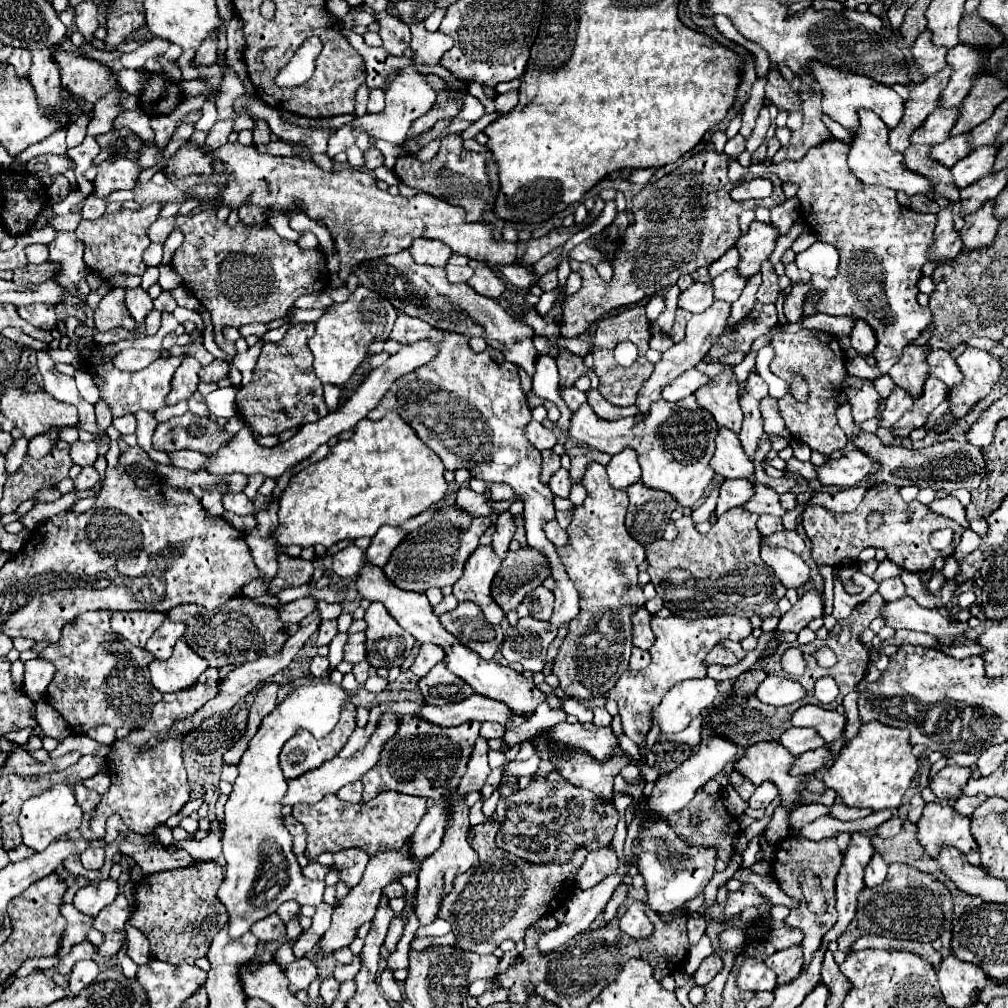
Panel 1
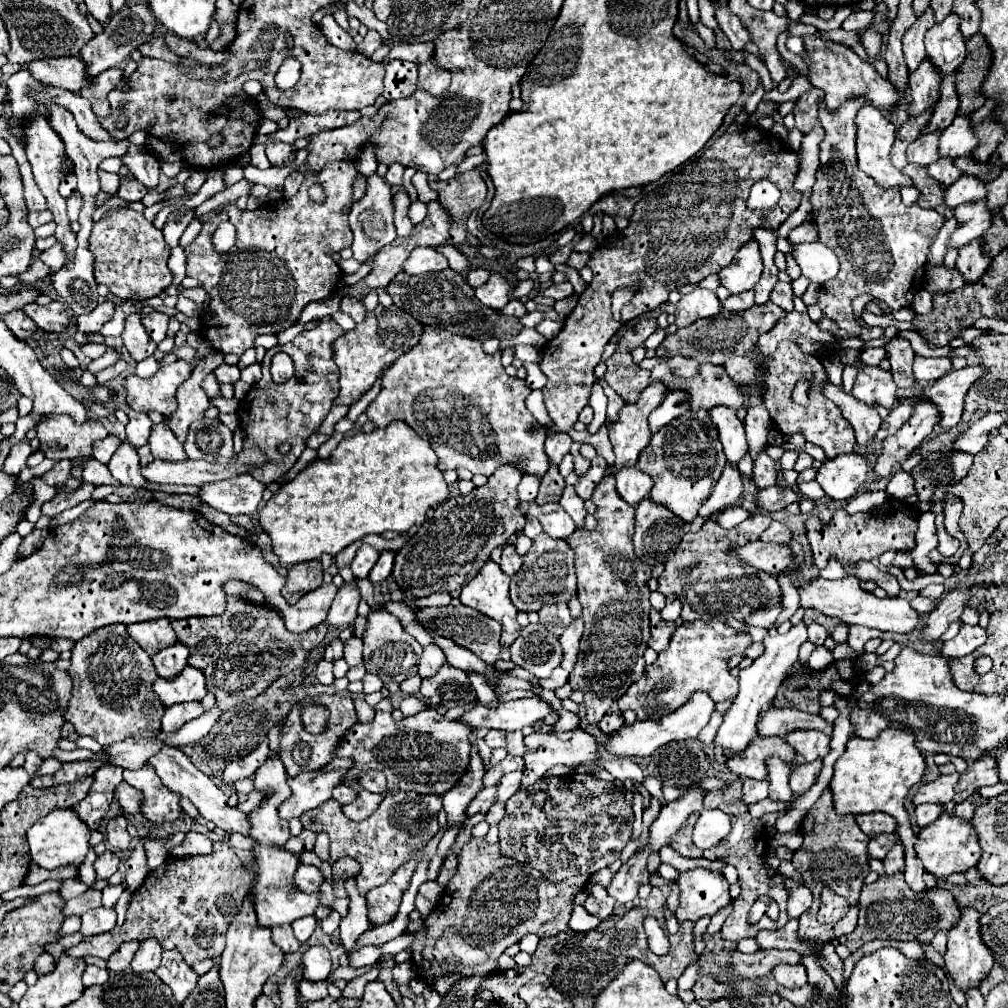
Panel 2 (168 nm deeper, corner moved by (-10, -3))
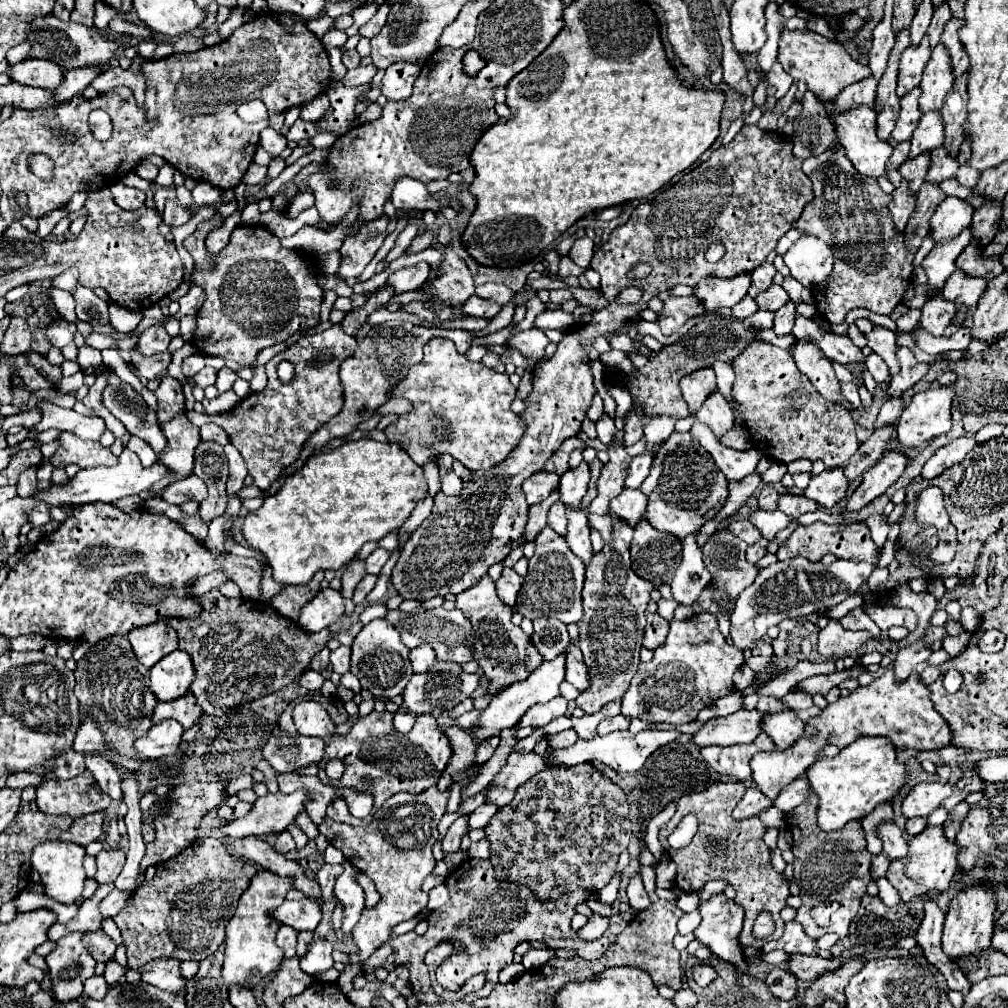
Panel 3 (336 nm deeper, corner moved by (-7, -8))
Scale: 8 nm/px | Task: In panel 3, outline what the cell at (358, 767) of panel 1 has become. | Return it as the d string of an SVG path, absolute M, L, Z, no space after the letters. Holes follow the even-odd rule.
M295 790L291 794L275 792L263 798L257 798L251 812L235 822L229 822L221 828L223 834L229 836L265 836L265 834L281 834L289 824L295 822L297 814L305 812L309 804L309 792Z

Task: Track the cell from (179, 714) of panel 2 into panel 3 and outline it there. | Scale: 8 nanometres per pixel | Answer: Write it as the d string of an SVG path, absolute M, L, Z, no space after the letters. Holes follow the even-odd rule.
M163 720L155 724L143 738L135 740L135 748L141 756L159 758L165 754L177 752L183 736L183 726L177 720Z

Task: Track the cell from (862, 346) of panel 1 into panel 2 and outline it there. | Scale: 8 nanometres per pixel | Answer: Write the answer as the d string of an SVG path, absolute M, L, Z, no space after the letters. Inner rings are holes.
M868 347L862 353L862 361L866 361L868 365L880 365L880 361L886 359L886 349L884 347Z

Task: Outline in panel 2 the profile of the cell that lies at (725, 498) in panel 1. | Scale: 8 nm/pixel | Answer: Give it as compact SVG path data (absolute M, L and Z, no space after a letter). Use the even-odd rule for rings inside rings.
M772 485L764 491L758 491L758 507L764 511L782 511L784 507L788 507L790 503L800 503L802 497L798 491L794 491L792 487L780 487L780 485Z

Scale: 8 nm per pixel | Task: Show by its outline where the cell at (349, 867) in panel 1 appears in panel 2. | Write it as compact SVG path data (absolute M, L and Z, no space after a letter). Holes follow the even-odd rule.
M342 857L336 861L336 865L332 865L332 879L334 879L334 897L342 899L346 897L346 889L344 889L344 879L352 877L352 875L358 875L360 871L360 865L356 863L356 859L350 859L350 857Z

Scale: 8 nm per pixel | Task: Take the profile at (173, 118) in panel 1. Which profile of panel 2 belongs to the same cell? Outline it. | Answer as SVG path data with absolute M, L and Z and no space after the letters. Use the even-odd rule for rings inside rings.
M124 181L118 189L118 197L122 197L126 203L132 201L142 201L142 197L148 193L148 189L140 181Z

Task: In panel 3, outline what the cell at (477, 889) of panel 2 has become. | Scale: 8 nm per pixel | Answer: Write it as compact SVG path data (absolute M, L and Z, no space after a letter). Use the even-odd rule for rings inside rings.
M469 858L455 872L451 872L449 878L445 880L445 886L447 886L451 898L445 906L437 908L435 912L431 912L427 916L429 930L423 936L409 932L409 934L393 936L391 940L387 940L365 962L363 974L373 974L377 970L377 966L383 966L387 970L395 968L395 966L407 966L411 972L409 982L411 982L415 996L425 1004L433 1004L433 996L437 996L437 994L429 986L429 970L427 970L423 958L425 958L427 950L431 950L433 946L437 946L441 940L447 940L447 938L461 942L467 950L475 950L475 960L483 960L483 972L487 974L487 982L481 990L467 994L467 996L489 996L489 992L493 990L493 986L497 982L499 970L503 966L511 964L515 946L525 942L525 940L527 942L541 940L549 948L575 950L577 956L581 956L585 960L599 958L609 948L607 938L581 940L577 936L577 932L571 928L575 904L581 900L587 900L591 894L589 890L579 888L577 892L563 894L557 900L545 900L543 902L533 894L533 890L527 884L497 880L491 862L489 860L477 860L477 858Z

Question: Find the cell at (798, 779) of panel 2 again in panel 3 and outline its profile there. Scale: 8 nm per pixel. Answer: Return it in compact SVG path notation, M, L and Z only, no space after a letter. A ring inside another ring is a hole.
M805 776L801 778L795 778L791 784L787 784L781 794L777 796L777 800L773 802L773 806L781 808L783 812L791 812L795 806L799 806L801 802L805 802L805 798L809 796L811 792L811 786L809 786L809 780Z

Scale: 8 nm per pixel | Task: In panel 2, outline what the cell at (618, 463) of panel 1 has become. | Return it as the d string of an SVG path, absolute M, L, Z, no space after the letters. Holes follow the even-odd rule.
M622 467L616 473L616 491L618 495L636 507L642 499L650 495L652 489L652 477L642 473L638 467Z

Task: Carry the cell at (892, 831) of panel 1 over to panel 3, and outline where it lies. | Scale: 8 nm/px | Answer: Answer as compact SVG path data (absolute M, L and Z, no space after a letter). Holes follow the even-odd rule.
M881 852L881 854L877 854L877 856L873 856L873 864L871 864L871 876L873 878L879 878L879 876L885 876L885 872L887 872L887 868L889 868L889 864L891 864L891 860Z

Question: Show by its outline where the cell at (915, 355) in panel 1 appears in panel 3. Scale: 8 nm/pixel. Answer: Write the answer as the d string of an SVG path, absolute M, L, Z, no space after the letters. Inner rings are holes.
M859 318L857 328L867 334L869 348L877 352L885 364L889 366L889 376L895 376L899 372L899 360L897 360L897 334L883 328L883 326L873 326L869 320Z

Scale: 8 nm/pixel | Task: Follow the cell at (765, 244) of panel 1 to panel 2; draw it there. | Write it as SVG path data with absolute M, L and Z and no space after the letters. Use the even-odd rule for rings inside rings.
M752 239L736 253L732 263L718 273L718 279L720 285L724 285L730 291L730 295L738 295L754 289L754 285L760 279L760 273L762 273L762 259L758 243Z

